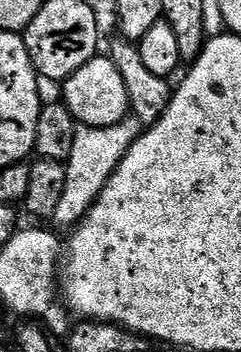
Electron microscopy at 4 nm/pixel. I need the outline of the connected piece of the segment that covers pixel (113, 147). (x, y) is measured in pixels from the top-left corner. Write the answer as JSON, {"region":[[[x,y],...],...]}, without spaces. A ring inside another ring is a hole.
{"region":[[[129,115],[117,125],[101,129],[77,128],[74,135],[74,147],[70,151],[66,168],[66,187],[62,191],[62,201],[58,203],[55,224],[75,227],[83,221],[92,204],[104,189],[104,184],[112,177],[112,173],[120,166],[120,161],[126,155],[130,146],[140,138],[142,123],[135,115]]]}

